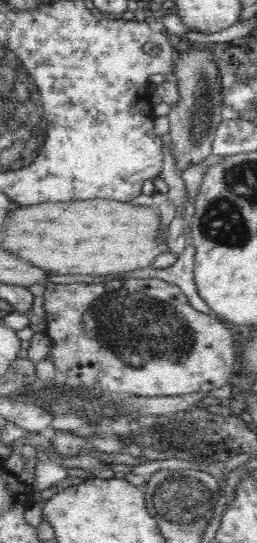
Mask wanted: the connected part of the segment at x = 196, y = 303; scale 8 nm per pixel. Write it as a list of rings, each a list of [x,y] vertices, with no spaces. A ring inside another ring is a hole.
[[[193,246],[185,248],[185,251],[177,258],[177,262],[169,268],[139,268],[139,270],[131,270],[131,272],[117,272],[115,277],[147,279],[157,278],[167,283],[179,286],[183,294],[190,301],[190,305],[199,312],[208,314],[213,318],[217,318],[216,314],[212,312],[207,303],[199,296],[197,292],[197,285],[195,285],[195,248]]]

